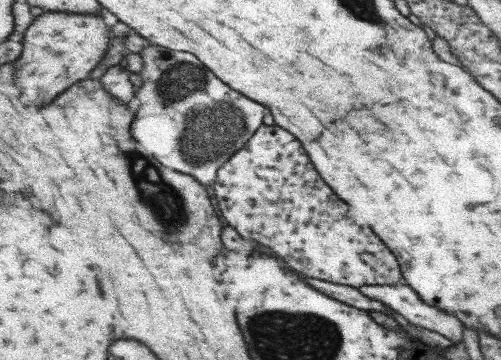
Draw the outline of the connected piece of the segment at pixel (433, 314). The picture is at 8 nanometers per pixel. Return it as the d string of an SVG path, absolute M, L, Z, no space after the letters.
M408 284L362 285L358 291L386 304L418 328L432 330L453 343L462 341L465 326L458 317L454 313L424 303Z

